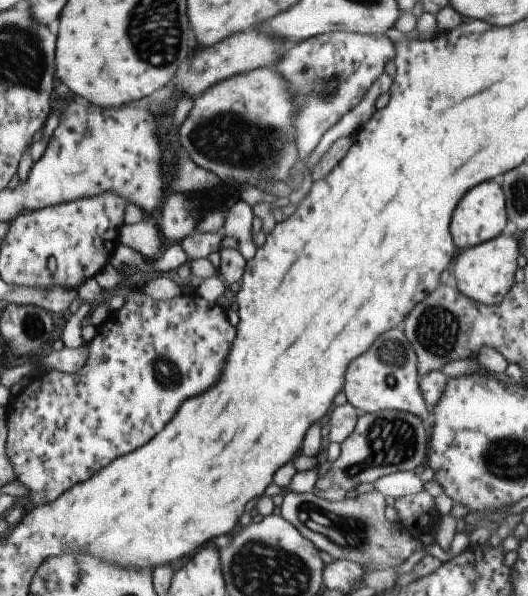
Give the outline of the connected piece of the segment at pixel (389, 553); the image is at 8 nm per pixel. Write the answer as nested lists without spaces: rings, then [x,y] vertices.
[[[375,490],[343,501],[326,500],[313,492],[287,492],[283,496],[283,517],[333,559],[353,560],[363,570],[374,570],[377,566],[377,571],[381,571],[401,565],[422,546],[416,536],[397,528],[385,518],[385,499]]]

